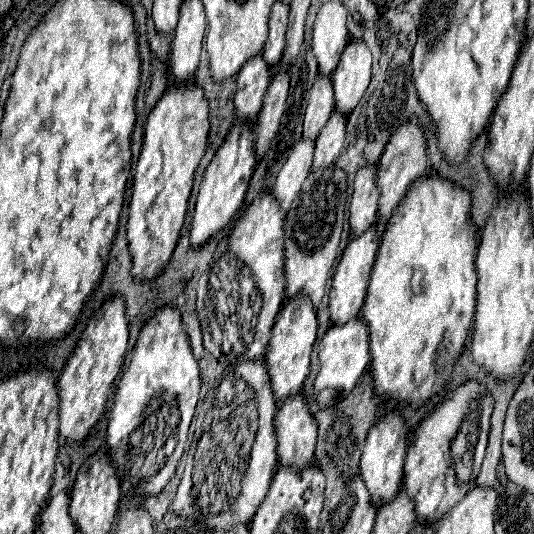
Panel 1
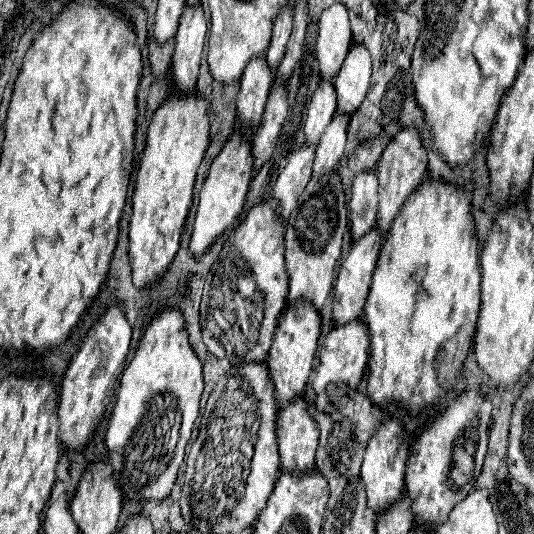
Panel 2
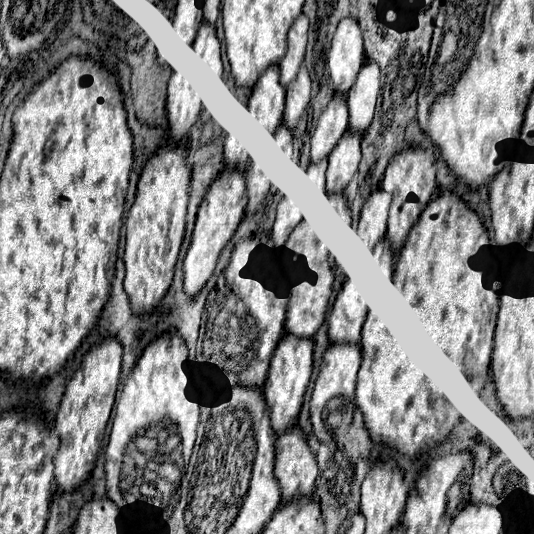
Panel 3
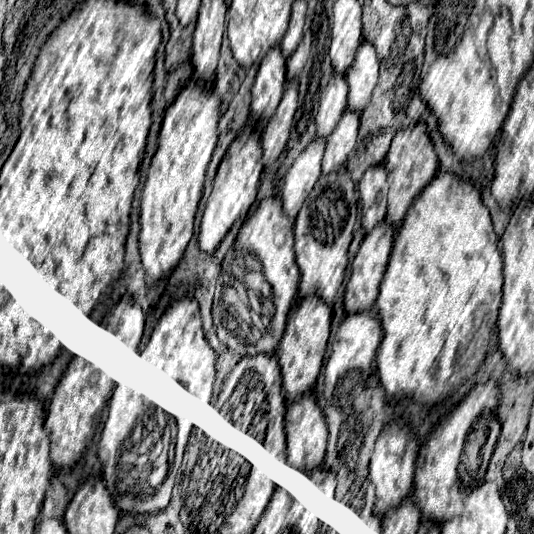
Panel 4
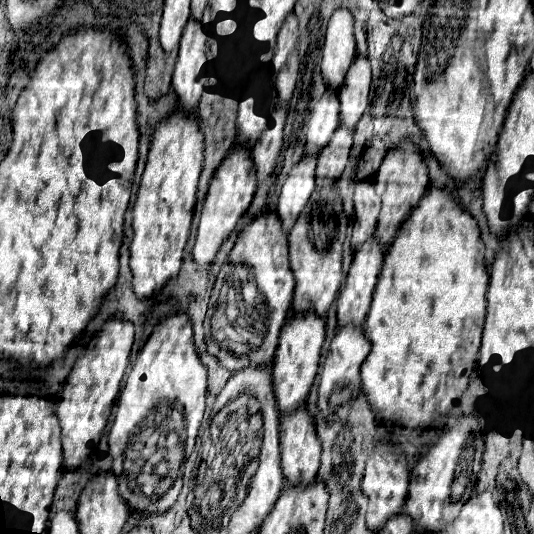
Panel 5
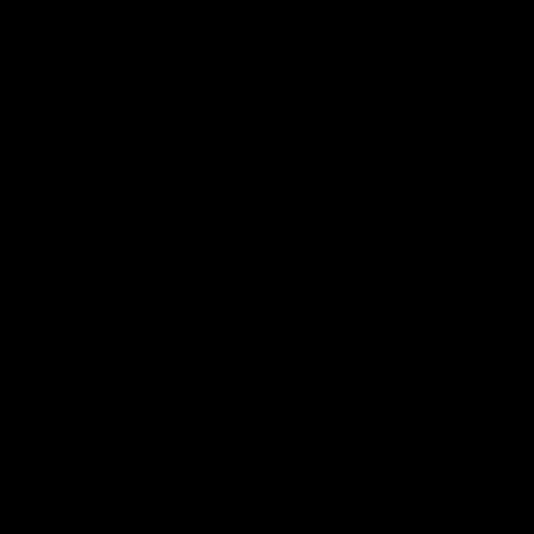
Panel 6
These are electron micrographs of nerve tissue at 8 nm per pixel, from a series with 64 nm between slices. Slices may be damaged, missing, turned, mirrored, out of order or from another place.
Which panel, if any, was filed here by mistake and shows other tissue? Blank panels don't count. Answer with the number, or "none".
none

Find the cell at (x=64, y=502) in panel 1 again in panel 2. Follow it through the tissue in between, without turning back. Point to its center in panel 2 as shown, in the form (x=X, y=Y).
(x=62, y=531)

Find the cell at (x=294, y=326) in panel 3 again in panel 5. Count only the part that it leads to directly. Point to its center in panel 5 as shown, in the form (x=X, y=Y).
(x=315, y=243)

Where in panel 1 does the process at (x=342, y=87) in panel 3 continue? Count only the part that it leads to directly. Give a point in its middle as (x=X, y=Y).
(x=330, y=38)

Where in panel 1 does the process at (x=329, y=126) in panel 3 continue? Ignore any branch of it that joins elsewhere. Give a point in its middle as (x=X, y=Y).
(x=319, y=107)

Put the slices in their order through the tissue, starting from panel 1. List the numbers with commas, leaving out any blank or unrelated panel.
1, 2, 4, 5, 3

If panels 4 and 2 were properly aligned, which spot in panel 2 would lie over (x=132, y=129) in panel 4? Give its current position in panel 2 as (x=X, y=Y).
(x=119, y=144)

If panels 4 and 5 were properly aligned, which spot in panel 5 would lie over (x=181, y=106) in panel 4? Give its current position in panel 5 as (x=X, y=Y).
(x=165, y=124)

